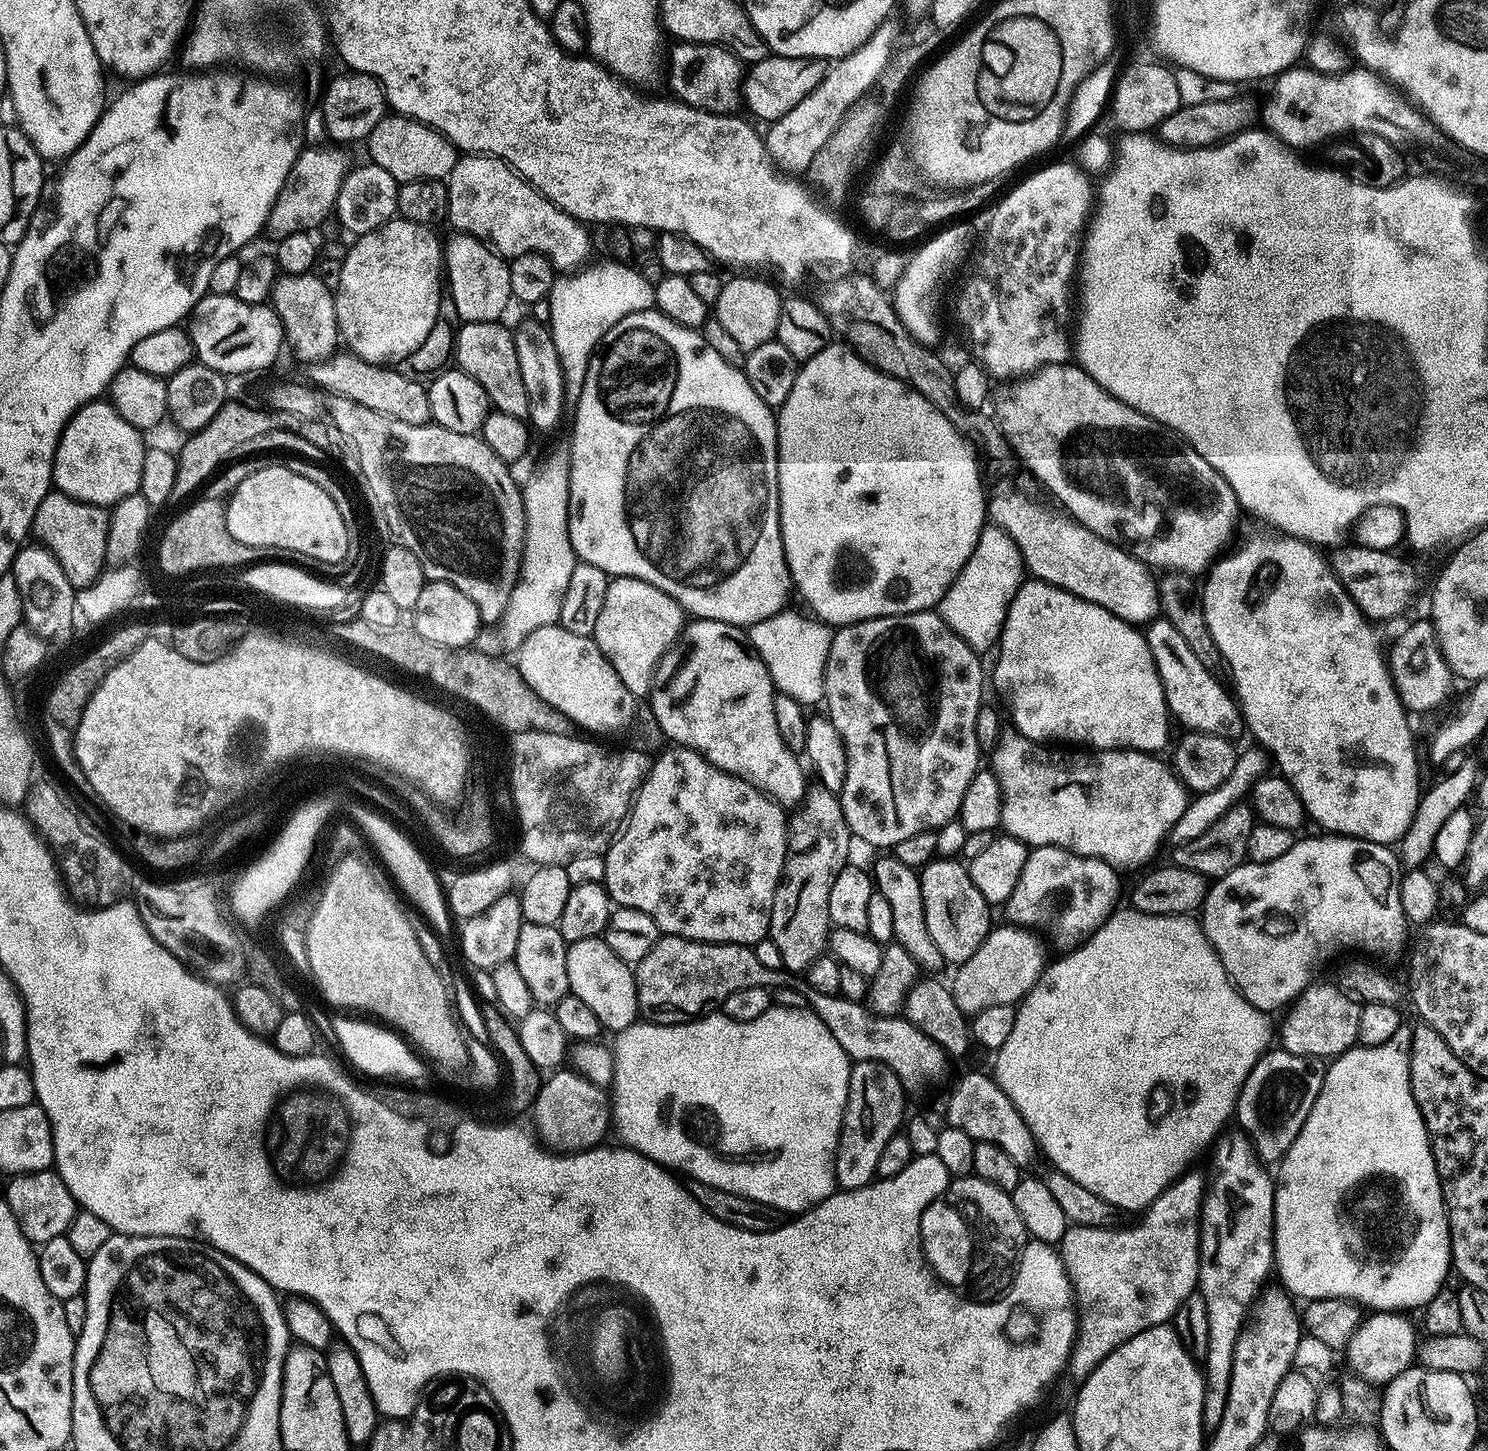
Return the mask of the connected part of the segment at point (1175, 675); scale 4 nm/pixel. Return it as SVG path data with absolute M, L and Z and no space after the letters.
M1157 618L1147 625L1146 635L1150 654L1154 658L1154 666L1160 675L1164 697L1168 703L1169 713L1176 716L1185 725L1185 729L1193 732L1205 732L1206 734L1218 734L1226 739L1235 741L1236 736L1244 736L1246 729L1244 719L1240 714L1240 707L1236 703L1233 693L1227 687L1224 688L1215 680L1213 669L1207 668L1202 662L1198 662L1194 650L1170 622L1163 618Z

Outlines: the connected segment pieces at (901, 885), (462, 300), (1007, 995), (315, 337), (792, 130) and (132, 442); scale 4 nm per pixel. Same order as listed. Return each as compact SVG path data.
M880 854L876 865L871 865L870 875L874 881L875 891L890 902L890 911L894 917L895 943L901 944L906 952L916 960L923 969L934 968L945 963L938 946L934 946L934 938L930 938L930 930L926 930L926 910L922 910L922 886L920 885L920 872L906 866L894 854Z
M452 234L444 244L446 288L456 307L456 316L463 323L499 321L513 303L510 290L509 261L484 241L463 234Z
M1011 922L993 927L982 946L970 954L964 964L955 969L956 977L950 980L954 1002L965 1014L986 1010L986 1006L1015 1005L1036 986L1046 967L1044 944L1031 928L1021 928Z
M315 271L277 275L270 297L270 307L280 320L287 347L292 347L297 358L307 362L325 359L338 346L336 298L329 281L327 284L322 277L316 275Z
M892 18L884 20L878 26L878 30L870 34L868 41L843 56L841 60L831 61L818 86L814 86L814 90L810 90L810 94L806 94L806 98L802 98L802 102L794 106L794 110L782 114L782 118L773 120L767 125L768 152L779 165L794 174L804 174L800 172L806 171L808 167L811 169L815 165L818 150L826 146L830 134L834 134L844 115L856 102L873 91L872 87L878 84L886 70L888 61L892 59L898 44L896 39L900 36L900 28L894 21L895 19Z
M92 400L64 425L52 463L55 491L87 504L113 506L128 495L139 493L146 443L141 429L130 426L111 402Z

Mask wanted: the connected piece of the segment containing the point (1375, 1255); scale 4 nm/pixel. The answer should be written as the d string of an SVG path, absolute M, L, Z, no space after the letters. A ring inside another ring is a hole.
M1402 1026L1398 1030L1398 1034L1394 1034L1394 1038L1390 1038L1390 1042L1382 1042L1378 1046L1370 1046L1365 1048L1363 1046L1353 1046L1347 1052L1343 1052L1338 1057L1331 1061L1332 1064L1328 1068L1328 1073L1323 1073L1320 1082L1320 1093L1314 1102L1314 1106L1310 1110L1310 1114L1306 1118L1306 1122L1302 1126L1302 1130L1298 1134L1298 1138L1294 1138L1294 1142L1290 1146L1290 1150L1284 1155L1284 1159L1279 1161L1278 1169L1280 1173L1275 1173L1274 1187L1276 1190L1276 1197L1274 1198L1274 1226L1272 1227L1272 1241L1274 1242L1274 1250L1276 1251L1276 1258L1274 1261L1274 1272L1278 1277L1280 1275L1279 1283L1293 1297L1299 1298L1301 1301L1307 1302L1309 1300L1321 1300L1322 1298L1342 1298L1343 1300L1355 1300L1357 1304L1363 1306L1368 1310L1375 1310L1377 1312L1404 1312L1408 1308L1416 1308L1416 1310L1423 1309L1424 1305L1430 1302L1430 1298L1434 1294L1440 1292L1441 1288L1445 1287L1444 1280L1450 1276L1450 1269L1452 1268L1452 1247L1450 1246L1450 1238L1448 1237L1448 1211L1444 1209L1444 1195L1442 1194L1442 1186L1438 1178L1438 1170L1434 1162L1434 1154L1432 1153L1432 1143L1428 1140L1428 1131L1424 1125L1422 1114L1418 1110L1418 1106L1414 1102L1414 1094L1410 1086L1410 1046L1412 1045L1412 1029L1408 1026Z

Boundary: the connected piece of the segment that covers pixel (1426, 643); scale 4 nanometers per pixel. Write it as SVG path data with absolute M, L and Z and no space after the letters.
M1431 619L1416 620L1392 644L1392 652L1387 653L1388 669L1392 671L1392 681L1398 690L1398 698L1409 713L1432 712L1448 700L1452 692L1454 677L1452 667L1440 649L1436 637L1436 627Z

